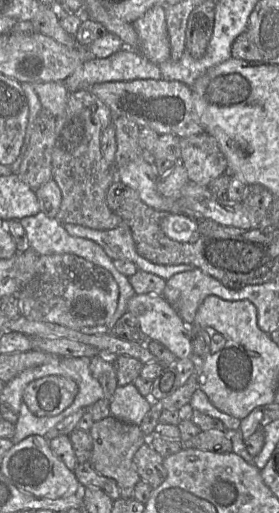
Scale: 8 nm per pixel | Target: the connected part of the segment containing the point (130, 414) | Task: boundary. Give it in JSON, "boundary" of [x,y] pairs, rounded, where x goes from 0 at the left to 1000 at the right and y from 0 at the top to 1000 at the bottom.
{"boundary":[[[480,749],[423,752],[394,780],[398,809],[495,830],[534,803],[545,784],[538,776],[513,774]]]}

